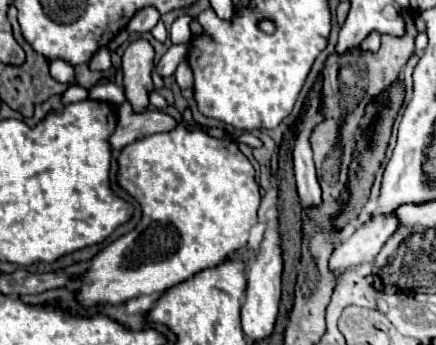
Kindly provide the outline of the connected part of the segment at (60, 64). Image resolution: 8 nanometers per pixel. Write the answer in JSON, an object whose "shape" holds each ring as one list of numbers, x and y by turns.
{"shape":[[53,59,49,63,49,71,51,71,51,77,59,83,67,83,67,85,76,85,75,81,75,67,65,63,63,59]]}

